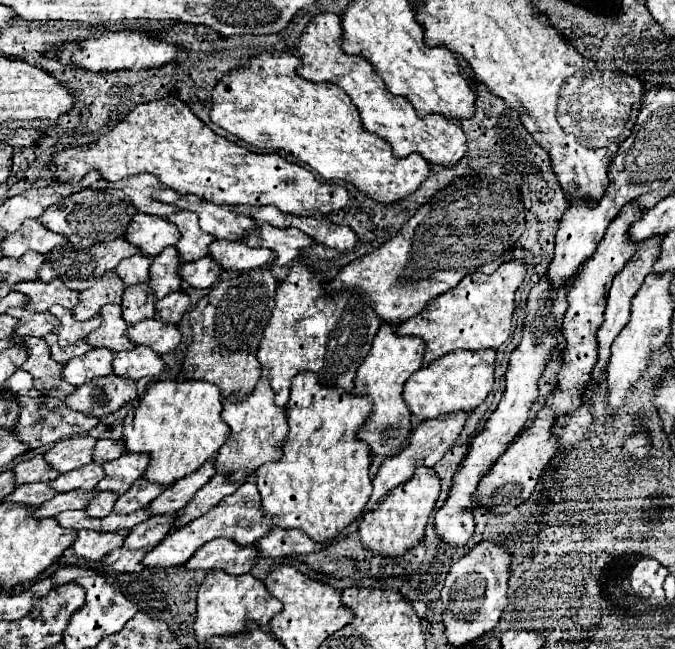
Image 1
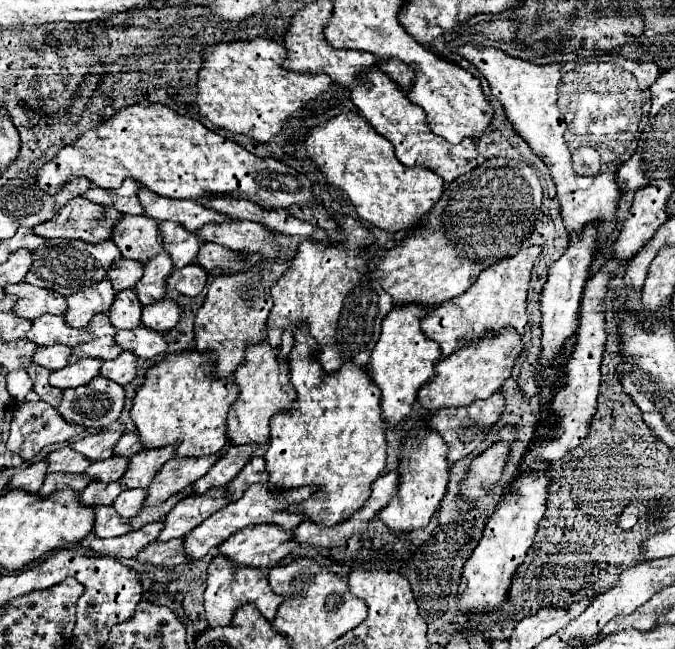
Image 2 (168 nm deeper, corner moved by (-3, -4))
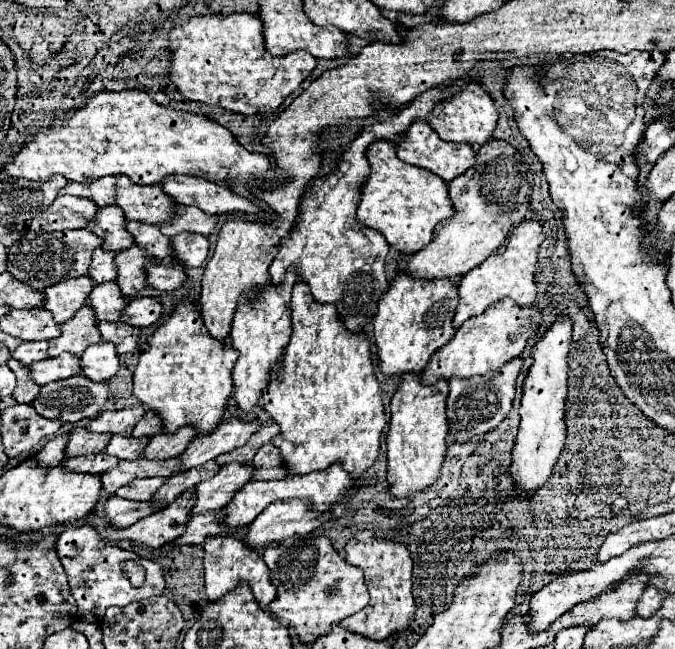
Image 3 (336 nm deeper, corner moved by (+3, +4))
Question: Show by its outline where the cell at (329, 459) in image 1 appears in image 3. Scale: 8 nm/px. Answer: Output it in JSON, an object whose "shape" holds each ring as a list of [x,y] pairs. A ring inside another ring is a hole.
{"shape":[[[296,280],[296,284],[294,284],[290,308],[292,308],[292,336],[290,336],[290,344],[284,352],[282,368],[278,370],[278,372],[282,372],[282,380],[272,380],[264,388],[264,398],[262,398],[264,410],[280,426],[280,434],[274,436],[270,442],[278,448],[280,458],[282,458],[282,466],[290,474],[306,474],[306,472],[312,472],[312,470],[324,470],[330,464],[338,462],[338,464],[342,464],[342,468],[346,472],[352,474],[352,480],[358,480],[376,462],[378,452],[380,452],[380,436],[382,436],[382,430],[386,426],[386,416],[384,416],[384,406],[382,406],[382,392],[380,392],[380,386],[378,386],[378,380],[376,380],[376,374],[374,374],[374,366],[372,366],[372,358],[370,358],[370,342],[362,336],[354,336],[352,332],[346,332],[346,328],[342,328],[342,322],[338,320],[338,314],[334,312],[332,304],[314,304],[314,298],[310,296],[310,290],[300,280]]]}

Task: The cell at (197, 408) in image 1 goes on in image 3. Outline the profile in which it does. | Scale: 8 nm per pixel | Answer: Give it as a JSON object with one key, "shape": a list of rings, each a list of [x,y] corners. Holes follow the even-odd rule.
{"shape":[[[190,302],[176,306],[172,316],[148,338],[148,346],[134,370],[134,396],[162,420],[164,432],[192,426],[198,436],[210,434],[222,422],[232,396],[232,368],[238,352],[206,332],[196,304]]]}

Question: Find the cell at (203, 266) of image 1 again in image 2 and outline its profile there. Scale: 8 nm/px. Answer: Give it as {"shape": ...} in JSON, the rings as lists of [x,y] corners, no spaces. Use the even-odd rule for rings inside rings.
{"shape":[[[198,264],[174,270],[166,278],[166,286],[184,296],[198,296],[206,286],[206,272]]]}

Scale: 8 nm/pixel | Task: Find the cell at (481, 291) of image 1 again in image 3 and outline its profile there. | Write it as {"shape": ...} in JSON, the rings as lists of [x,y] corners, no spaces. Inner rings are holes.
{"shape":[[[524,220],[512,232],[508,246],[502,254],[494,254],[494,256],[486,258],[482,264],[478,264],[478,268],[474,268],[470,274],[460,278],[460,282],[458,282],[458,306],[456,306],[456,314],[452,320],[454,330],[470,316],[482,314],[488,306],[492,306],[504,298],[512,298],[514,304],[518,304],[520,308],[534,304],[534,300],[536,300],[534,270],[536,270],[536,260],[538,260],[538,246],[542,244],[542,240],[544,240],[542,226],[534,220]]]}

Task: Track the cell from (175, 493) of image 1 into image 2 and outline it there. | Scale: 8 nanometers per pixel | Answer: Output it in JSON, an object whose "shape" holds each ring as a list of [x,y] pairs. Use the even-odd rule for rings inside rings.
{"shape":[[[256,444],[250,446],[226,446],[222,458],[200,478],[194,482],[194,492],[200,494],[200,492],[206,492],[210,488],[216,488],[216,486],[224,486],[228,482],[232,482],[238,472],[250,462],[252,454],[256,450]]]}

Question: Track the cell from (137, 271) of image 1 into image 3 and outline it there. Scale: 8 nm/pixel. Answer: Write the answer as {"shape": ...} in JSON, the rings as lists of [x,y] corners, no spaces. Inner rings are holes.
{"shape":[[[96,248],[96,250],[94,250],[94,256],[92,256],[92,264],[90,264],[88,276],[90,276],[96,284],[102,284],[102,282],[114,280],[114,278],[118,276],[118,270],[116,270],[116,262],[114,262],[114,258],[116,258],[116,252]]]}

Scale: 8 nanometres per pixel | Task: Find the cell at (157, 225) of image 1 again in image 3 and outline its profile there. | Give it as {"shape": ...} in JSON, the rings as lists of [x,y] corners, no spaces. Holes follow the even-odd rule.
{"shape":[[[120,206],[100,208],[98,216],[94,216],[94,220],[88,224],[88,230],[104,238],[104,250],[122,252],[134,244],[134,236],[126,232],[126,218]]]}

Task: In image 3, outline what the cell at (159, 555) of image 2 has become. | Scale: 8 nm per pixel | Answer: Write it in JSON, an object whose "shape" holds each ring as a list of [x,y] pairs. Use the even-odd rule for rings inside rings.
{"shape":[[[206,512],[206,514],[194,514],[186,522],[186,530],[182,536],[174,538],[168,544],[186,546],[186,544],[202,544],[204,538],[226,534],[226,528],[218,528],[218,520],[222,518],[222,512]]]}

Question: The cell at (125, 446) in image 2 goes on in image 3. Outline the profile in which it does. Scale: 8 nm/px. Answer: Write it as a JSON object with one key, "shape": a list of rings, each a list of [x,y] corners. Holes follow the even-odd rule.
{"shape":[[[146,412],[144,416],[142,416],[142,420],[134,426],[134,430],[132,430],[132,436],[134,438],[142,438],[142,436],[156,436],[158,432],[162,432],[162,422],[160,422],[160,418],[154,414],[154,412]]]}

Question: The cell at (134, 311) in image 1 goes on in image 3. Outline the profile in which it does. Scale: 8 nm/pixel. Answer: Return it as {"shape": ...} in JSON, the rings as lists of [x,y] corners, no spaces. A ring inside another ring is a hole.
{"shape":[[[116,282],[96,284],[88,296],[88,304],[94,308],[96,320],[118,322],[126,310],[126,300]]]}

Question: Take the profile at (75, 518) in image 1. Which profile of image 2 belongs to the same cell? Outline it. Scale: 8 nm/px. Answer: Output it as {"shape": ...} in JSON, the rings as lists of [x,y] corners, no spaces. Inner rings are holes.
{"shape":[[[96,506],[96,522],[94,530],[98,538],[114,538],[124,536],[128,530],[128,520],[124,520],[112,506]]]}

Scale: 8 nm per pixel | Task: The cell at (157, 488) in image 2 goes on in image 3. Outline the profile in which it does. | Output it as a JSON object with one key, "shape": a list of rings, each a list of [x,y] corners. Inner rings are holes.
{"shape":[[[232,418],[228,422],[220,422],[220,426],[214,432],[194,438],[188,444],[188,448],[178,456],[182,468],[176,474],[196,468],[200,464],[206,464],[208,460],[214,460],[218,454],[226,454],[230,450],[236,450],[238,446],[246,444],[246,440],[258,428],[260,428],[258,422],[238,420],[238,418]]]}

